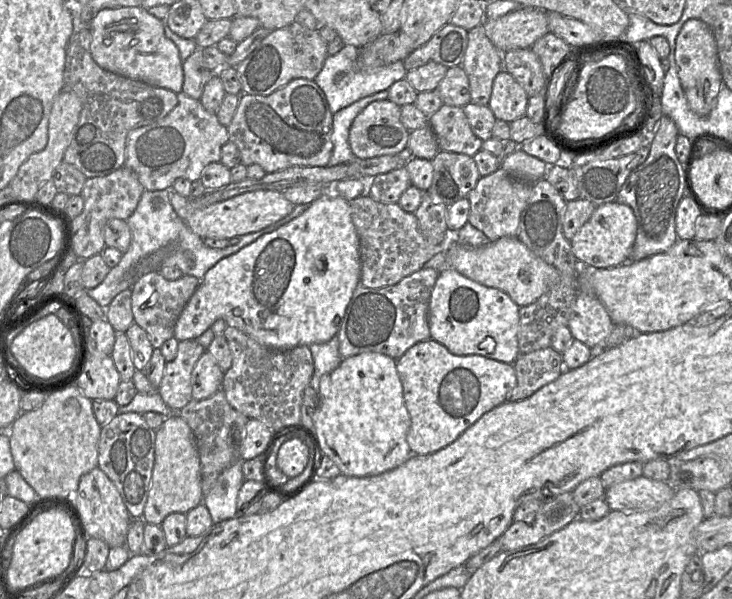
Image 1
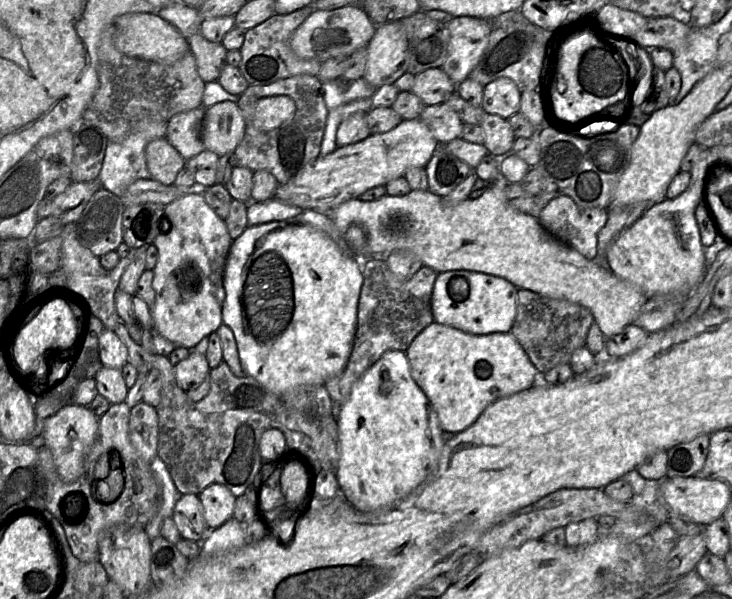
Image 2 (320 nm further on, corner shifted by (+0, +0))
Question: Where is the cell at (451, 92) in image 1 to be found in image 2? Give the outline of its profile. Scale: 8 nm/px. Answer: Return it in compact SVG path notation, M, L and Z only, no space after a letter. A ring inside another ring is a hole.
M430 68L415 75L411 92L421 99L425 105L446 103L456 91L456 85L442 68Z

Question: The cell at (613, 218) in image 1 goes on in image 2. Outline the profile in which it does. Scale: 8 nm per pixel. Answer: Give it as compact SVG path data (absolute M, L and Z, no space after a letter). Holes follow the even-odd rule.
M703 147L694 164L687 189L673 199L665 198L652 204L640 218L614 239L606 251L606 267L647 296L686 293L705 274L706 253L701 243L695 209L702 200L706 175L714 165L709 162L708 149Z

